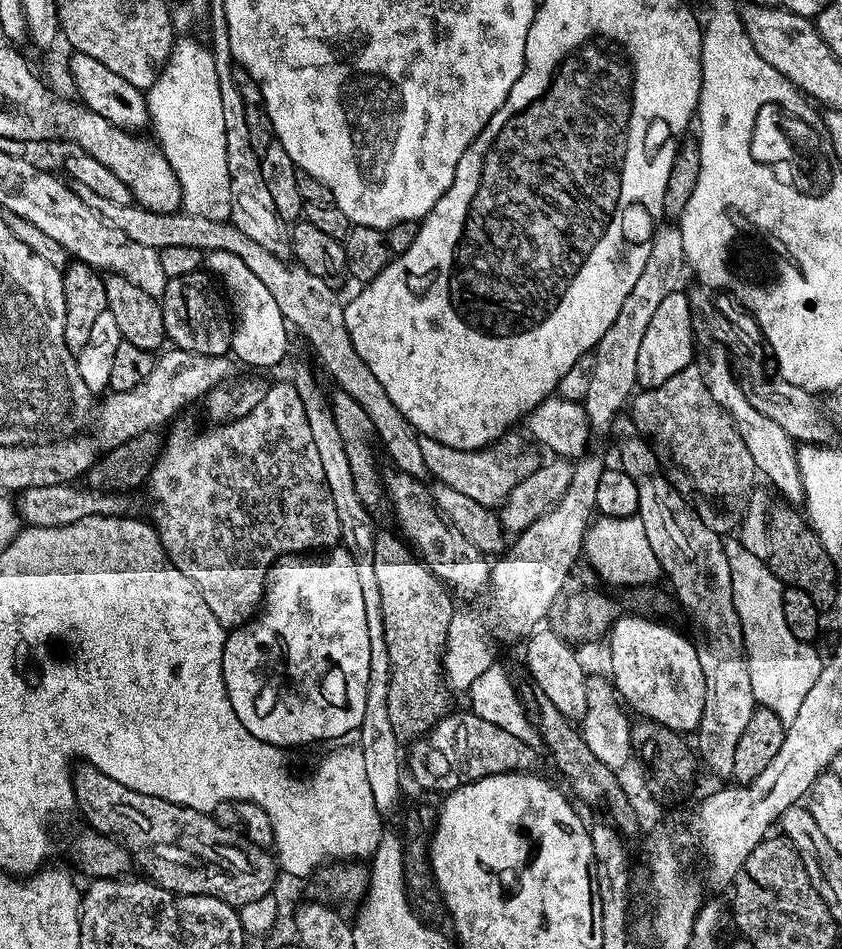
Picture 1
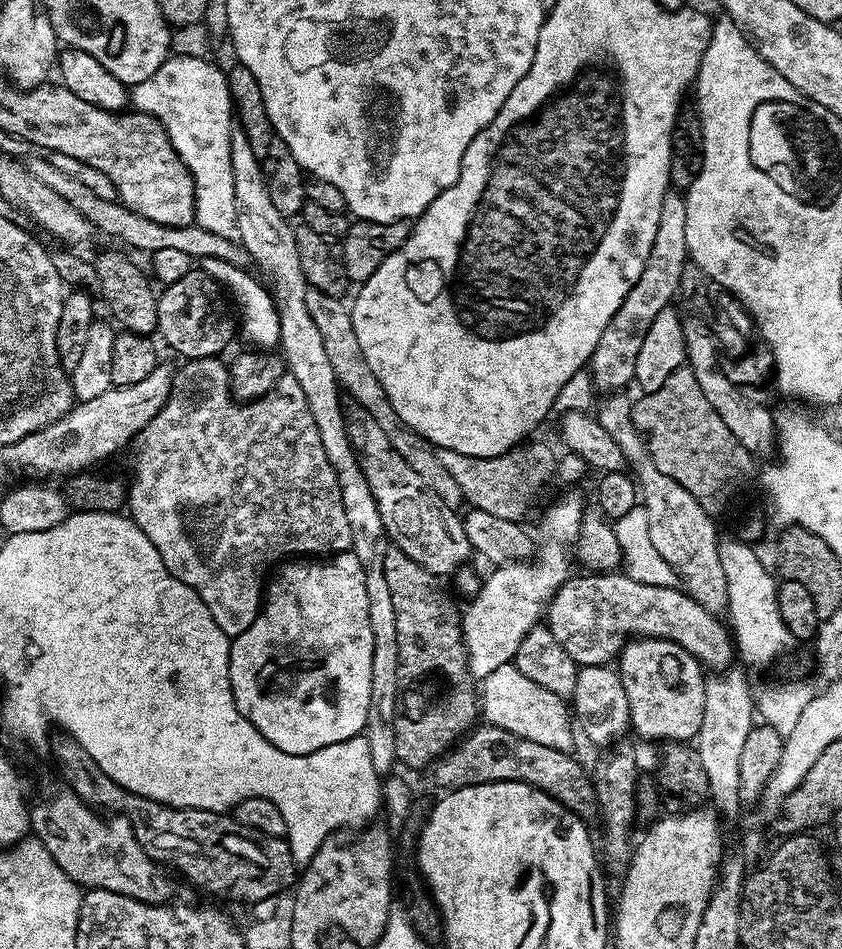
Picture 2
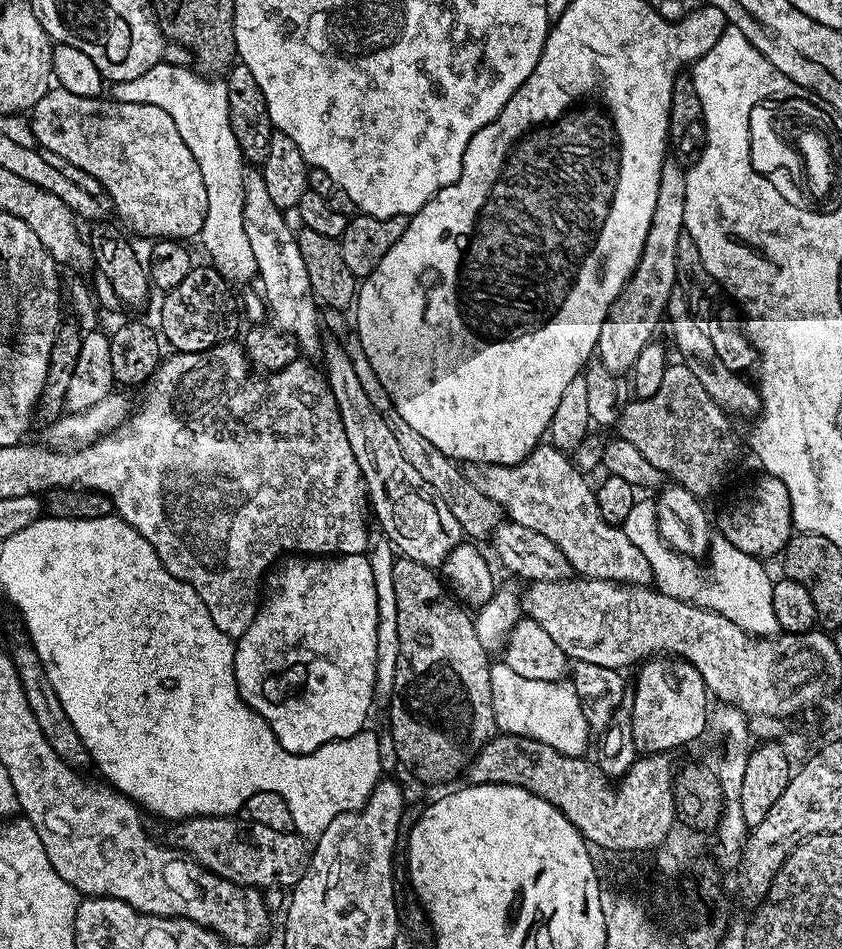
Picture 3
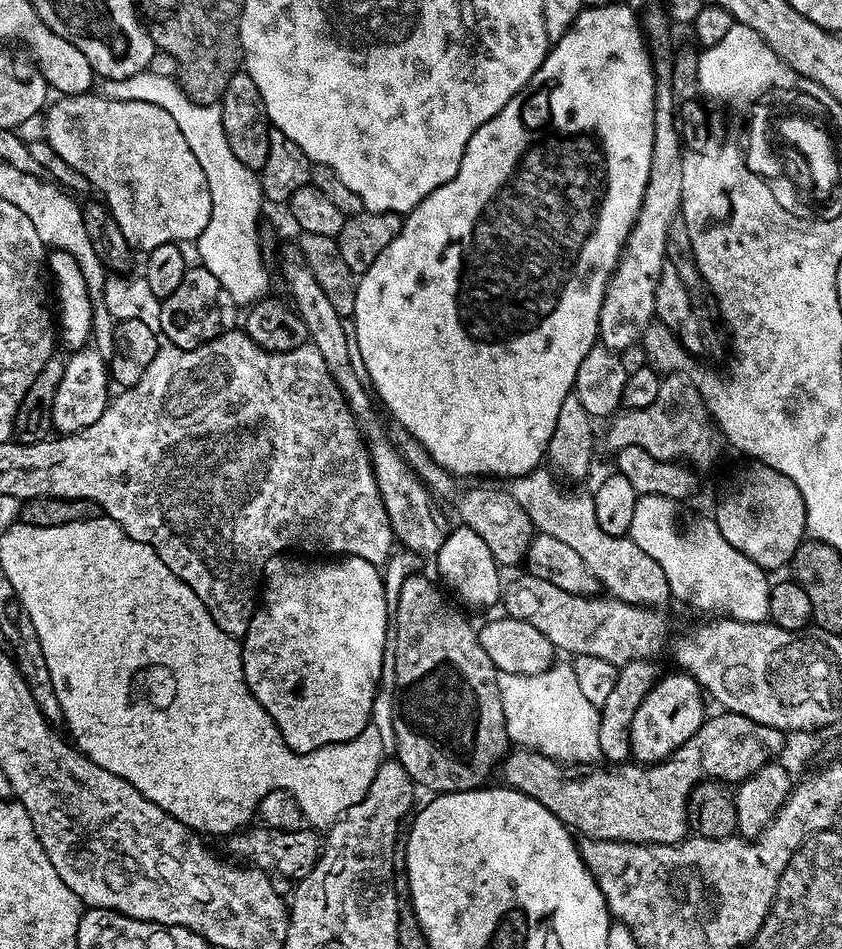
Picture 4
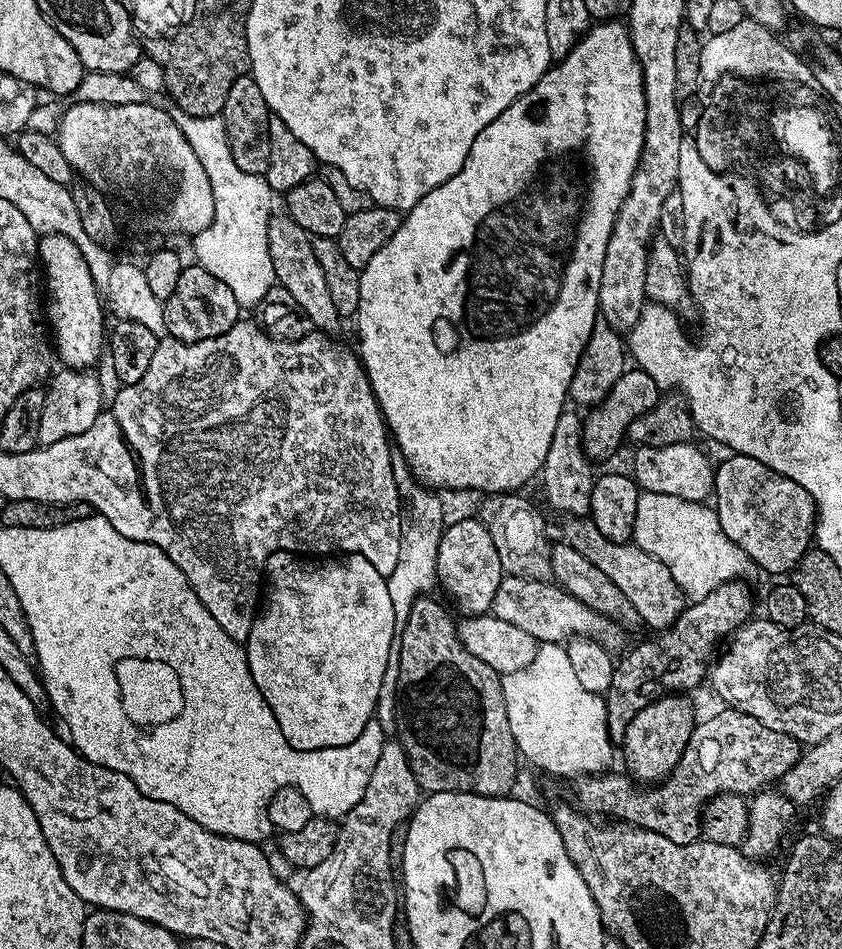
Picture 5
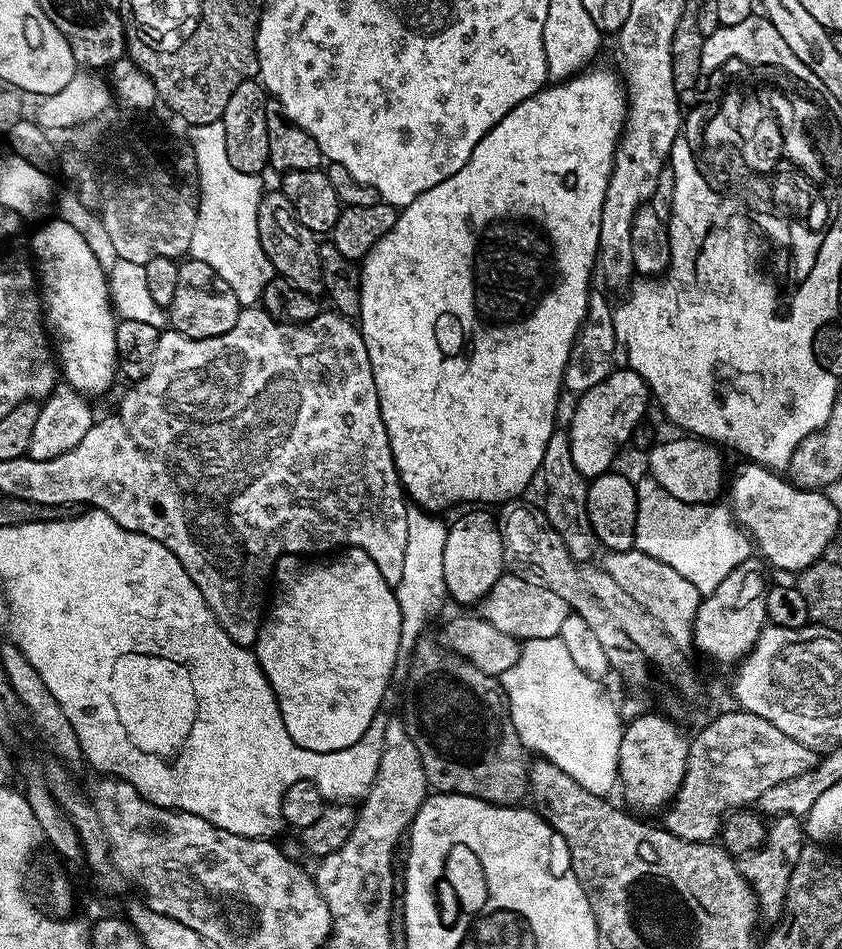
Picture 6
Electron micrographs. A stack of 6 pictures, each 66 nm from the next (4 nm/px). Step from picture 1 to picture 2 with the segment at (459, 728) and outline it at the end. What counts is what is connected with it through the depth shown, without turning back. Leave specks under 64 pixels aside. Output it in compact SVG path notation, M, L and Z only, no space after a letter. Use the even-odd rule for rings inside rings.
M484 722L479 726L473 727L471 731L467 734L460 737L458 743L449 748L447 752L444 753L443 756L440 757L439 760L435 761L431 765L430 773L432 772L432 776L437 780L438 783L441 784L441 789L451 790L453 788L465 788L466 786L478 786L479 784L493 784L494 782L522 782L523 784L529 784L531 788L537 788L538 790L542 790L547 794L550 798L554 798L558 801L563 808L569 808L571 812L575 812L577 816L584 818L587 817L587 812L597 807L596 803L596 790L594 787L594 780L591 775L588 776L584 773L584 768L579 764L576 760L571 760L571 755L568 752L563 752L562 750L554 750L550 746L542 746L542 742L530 742L530 738L522 738L518 734L514 734L510 730L502 730L498 726L494 726L493 724Z

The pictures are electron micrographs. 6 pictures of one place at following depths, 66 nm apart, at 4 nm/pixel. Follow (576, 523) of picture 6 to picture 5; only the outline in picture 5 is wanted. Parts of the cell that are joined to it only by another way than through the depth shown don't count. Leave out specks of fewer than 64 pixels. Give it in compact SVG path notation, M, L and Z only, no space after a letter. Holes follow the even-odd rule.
M566 410L558 414L558 422L554 426L554 435L550 441L550 451L546 453L546 462L542 469L544 494L548 504L556 512L565 512L568 518L584 518L589 515L588 507L592 497L592 487L596 484L596 476L592 468L593 461L589 460L582 446L582 430L584 421L581 413Z

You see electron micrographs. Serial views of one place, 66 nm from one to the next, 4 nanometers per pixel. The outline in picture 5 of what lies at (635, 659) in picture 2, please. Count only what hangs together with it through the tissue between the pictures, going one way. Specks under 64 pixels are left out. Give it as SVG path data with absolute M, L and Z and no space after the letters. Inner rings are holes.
M664 694L634 714L622 745L624 760L629 768L627 771L633 780L659 782L671 774L674 766L678 766L678 758L682 750L686 750L686 742L690 742L690 734L698 723L698 716L692 713L692 704L688 698L684 694Z

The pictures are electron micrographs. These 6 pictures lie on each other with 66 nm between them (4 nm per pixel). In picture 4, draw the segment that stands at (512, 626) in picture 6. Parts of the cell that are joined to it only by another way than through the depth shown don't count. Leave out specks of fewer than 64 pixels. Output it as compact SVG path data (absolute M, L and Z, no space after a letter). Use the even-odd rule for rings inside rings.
M531 574L523 575L509 584L507 581L502 592L503 611L542 630L542 634L550 638L553 649L572 652L573 657L589 655L602 658L619 666L659 657L668 640L668 624L664 621L663 611L627 604L607 594L570 594L566 590L558 590L554 582L546 582Z

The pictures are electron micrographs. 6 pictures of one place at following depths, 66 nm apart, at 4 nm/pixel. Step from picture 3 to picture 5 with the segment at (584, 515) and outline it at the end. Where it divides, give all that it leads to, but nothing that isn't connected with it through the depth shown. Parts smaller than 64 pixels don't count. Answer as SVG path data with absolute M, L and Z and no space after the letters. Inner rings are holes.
M572 518L567 523L563 539L583 557L590 558L590 562L594 562L594 566L598 566L598 570L602 570L602 574L606 574L606 578L610 578L610 582L614 582L614 586L618 586L622 594L626 594L630 606L638 610L645 625L648 623L655 630L663 630L675 624L686 607L686 597L678 582L674 582L674 574L666 570L663 562L646 554L646 550L642 550L634 542L610 542L610 538L606 538L606 534L602 534L602 530L594 526L591 518Z

